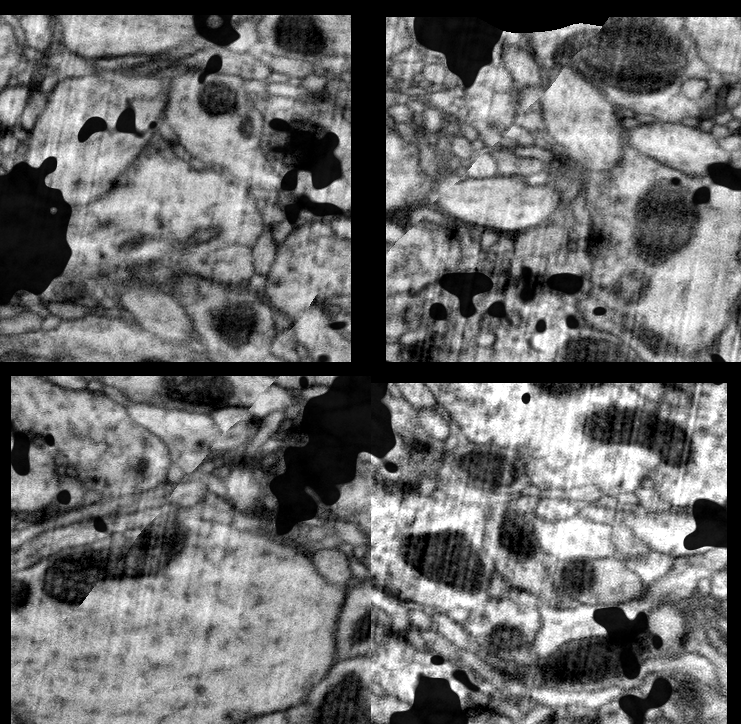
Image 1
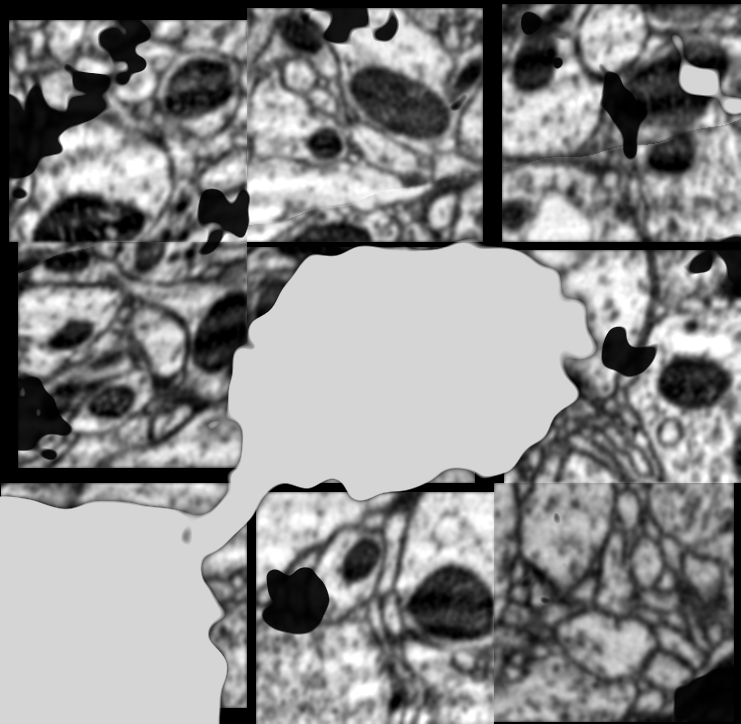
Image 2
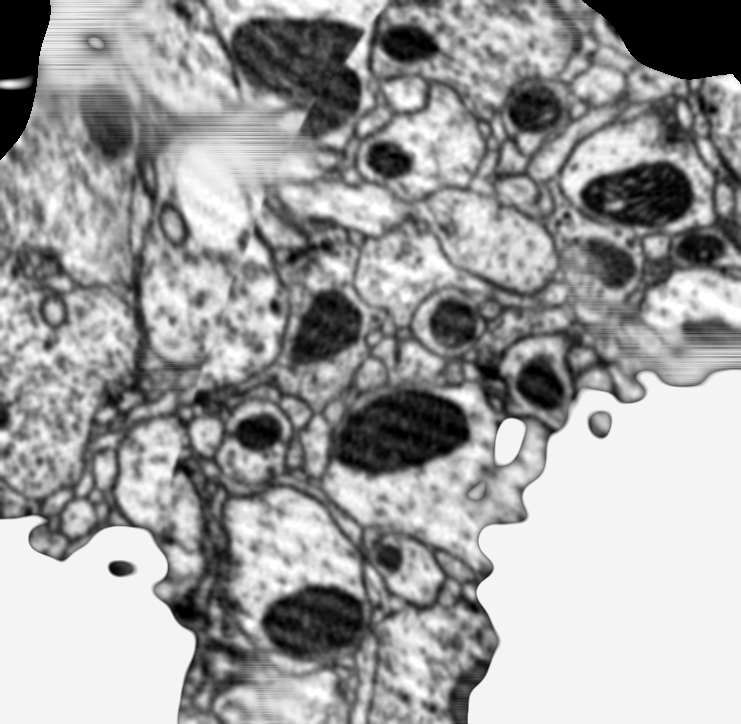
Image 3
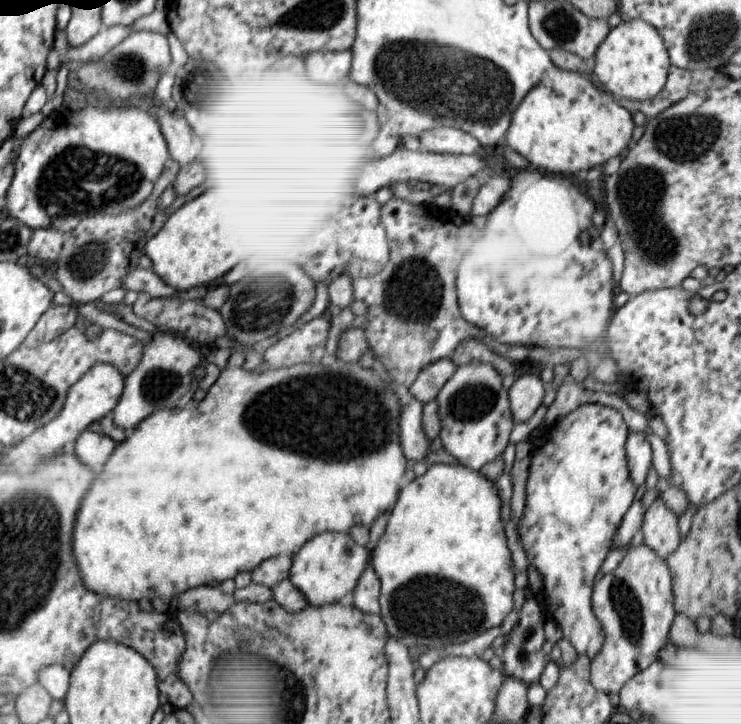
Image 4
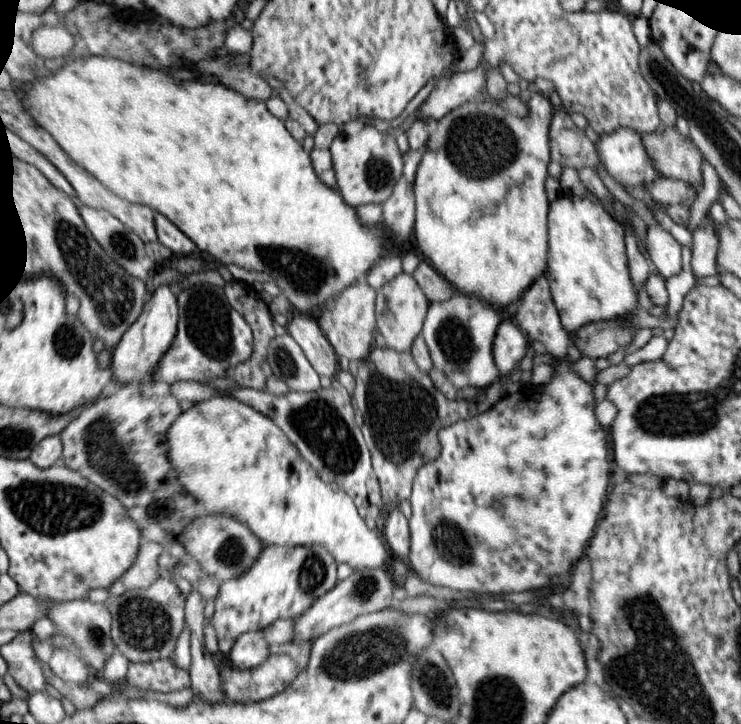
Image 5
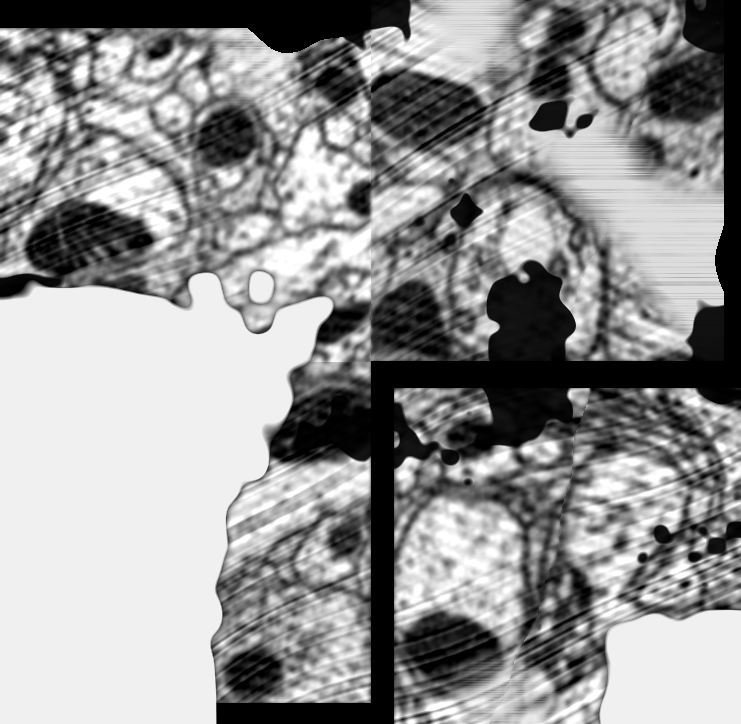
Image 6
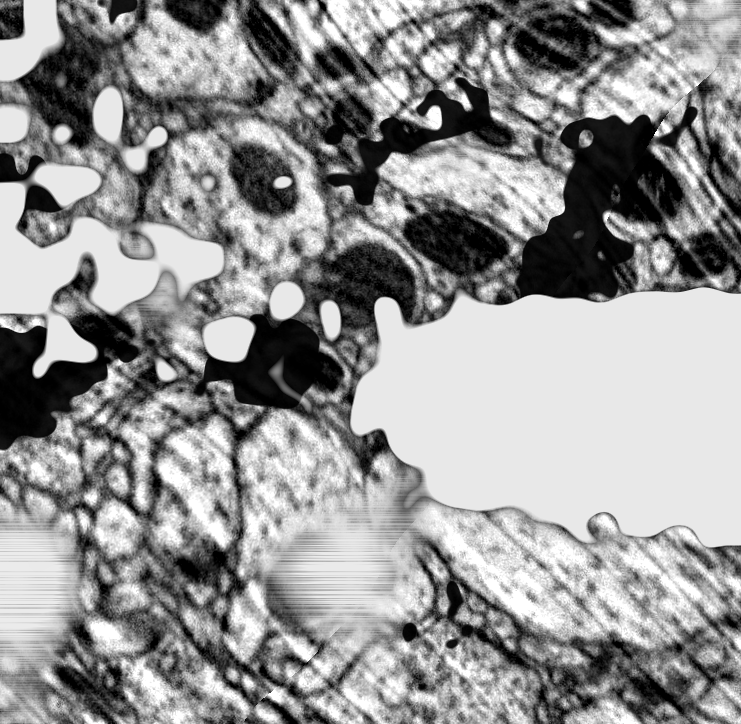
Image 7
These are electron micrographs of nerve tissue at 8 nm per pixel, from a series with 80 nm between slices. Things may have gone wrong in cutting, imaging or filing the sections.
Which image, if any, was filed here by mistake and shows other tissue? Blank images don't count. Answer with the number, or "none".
1

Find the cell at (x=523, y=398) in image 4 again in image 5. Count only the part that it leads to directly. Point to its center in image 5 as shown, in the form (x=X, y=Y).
(x=509, y=347)

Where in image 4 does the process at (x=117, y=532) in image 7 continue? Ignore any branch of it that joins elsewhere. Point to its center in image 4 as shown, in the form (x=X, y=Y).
(x=661, y=530)

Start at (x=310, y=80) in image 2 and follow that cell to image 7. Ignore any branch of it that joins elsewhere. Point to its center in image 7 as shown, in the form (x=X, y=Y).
(x=442, y=59)

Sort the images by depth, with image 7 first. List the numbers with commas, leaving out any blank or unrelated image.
7, 5, 2, 6, 3, 4

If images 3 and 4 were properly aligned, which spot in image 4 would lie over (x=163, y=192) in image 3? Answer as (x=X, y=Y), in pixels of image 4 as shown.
(x=589, y=220)

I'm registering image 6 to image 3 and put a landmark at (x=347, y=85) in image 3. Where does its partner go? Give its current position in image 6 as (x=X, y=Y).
(x=373, y=96)

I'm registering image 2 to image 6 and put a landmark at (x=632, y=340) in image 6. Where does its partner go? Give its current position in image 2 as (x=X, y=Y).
(x=661, y=358)

